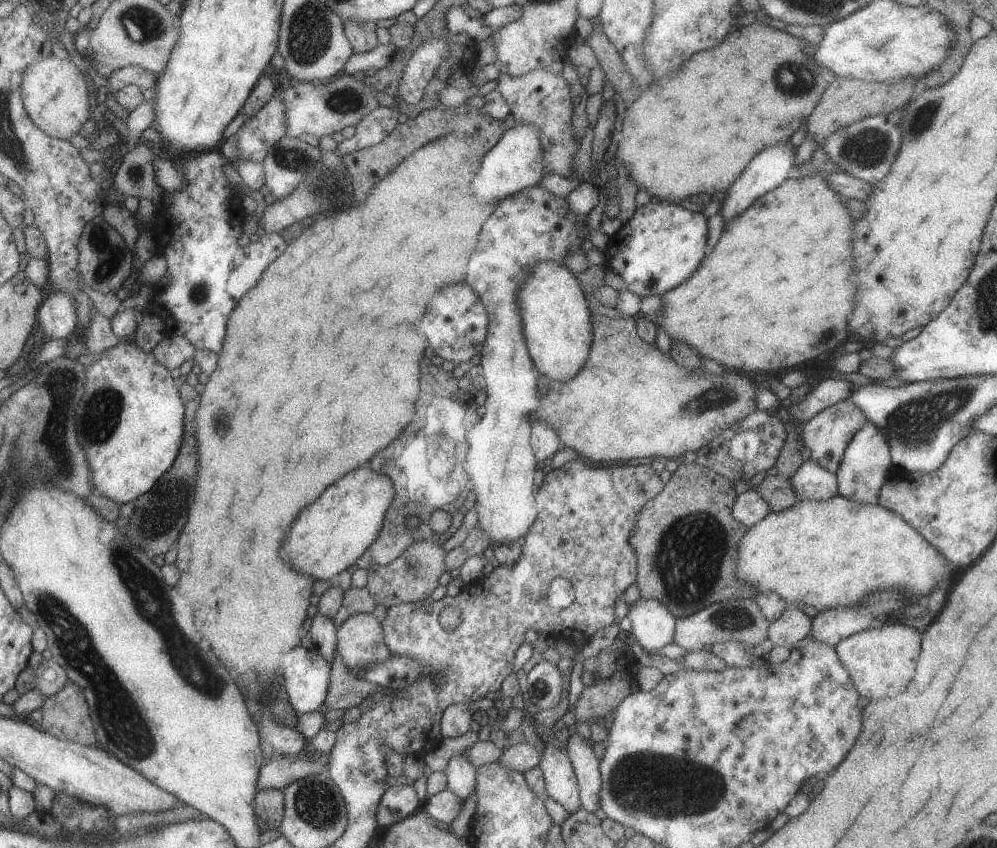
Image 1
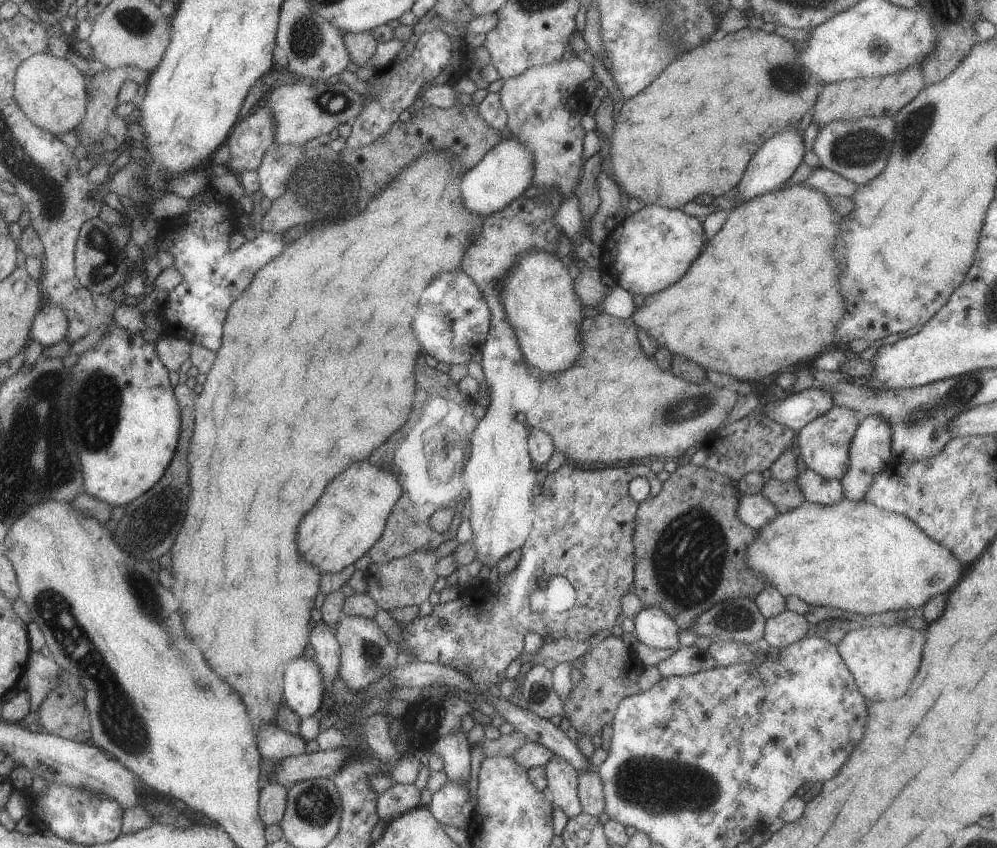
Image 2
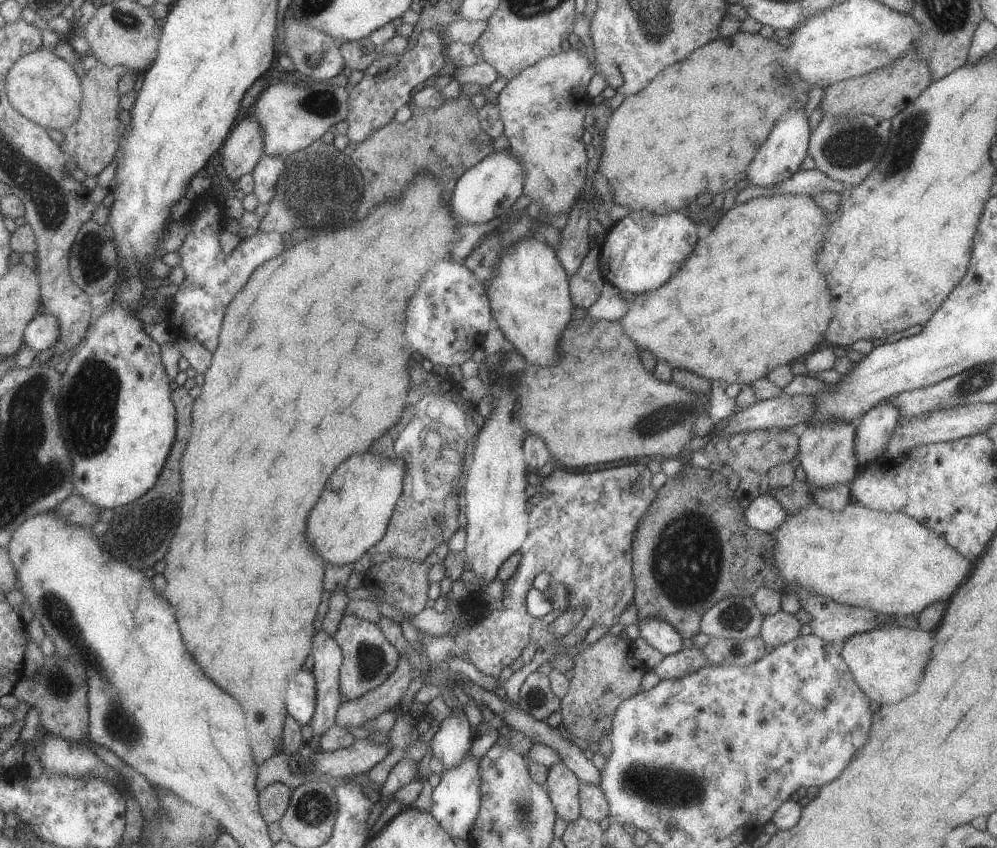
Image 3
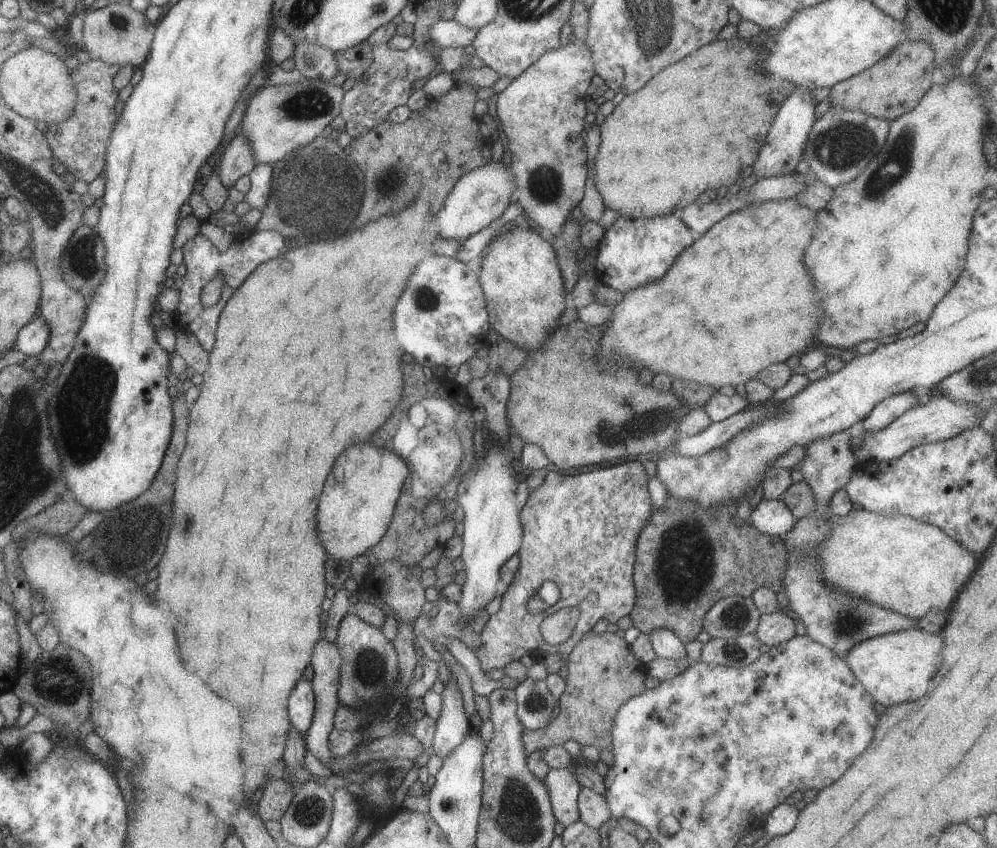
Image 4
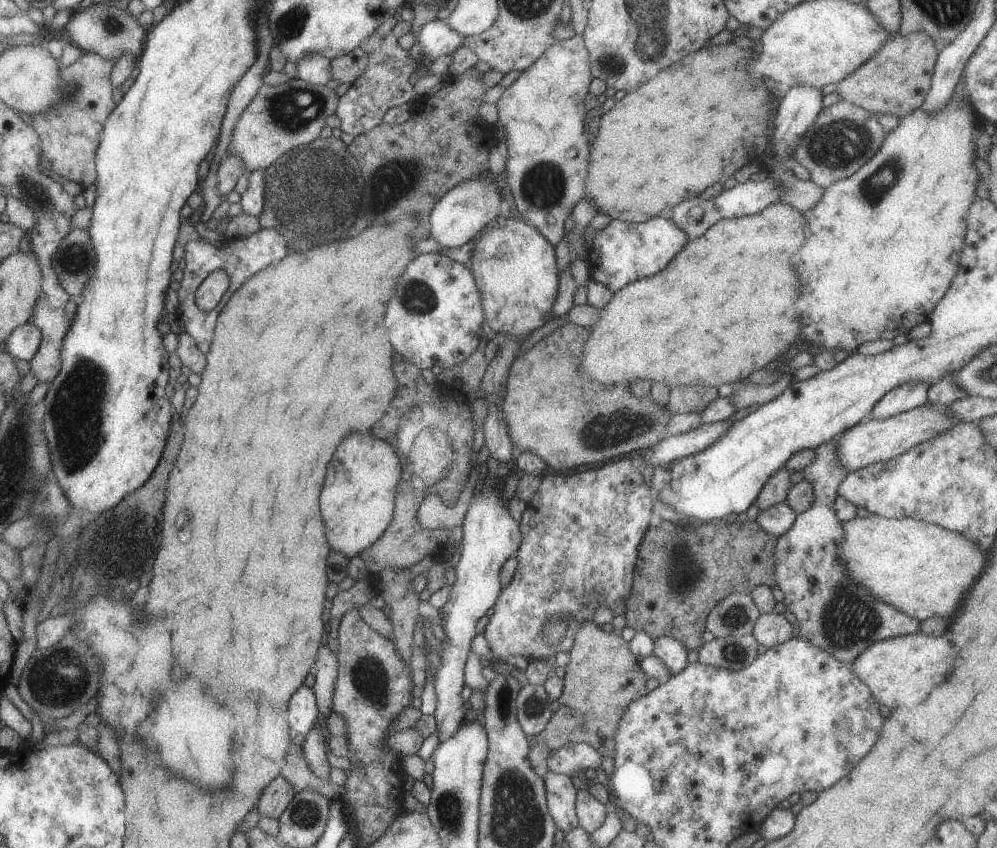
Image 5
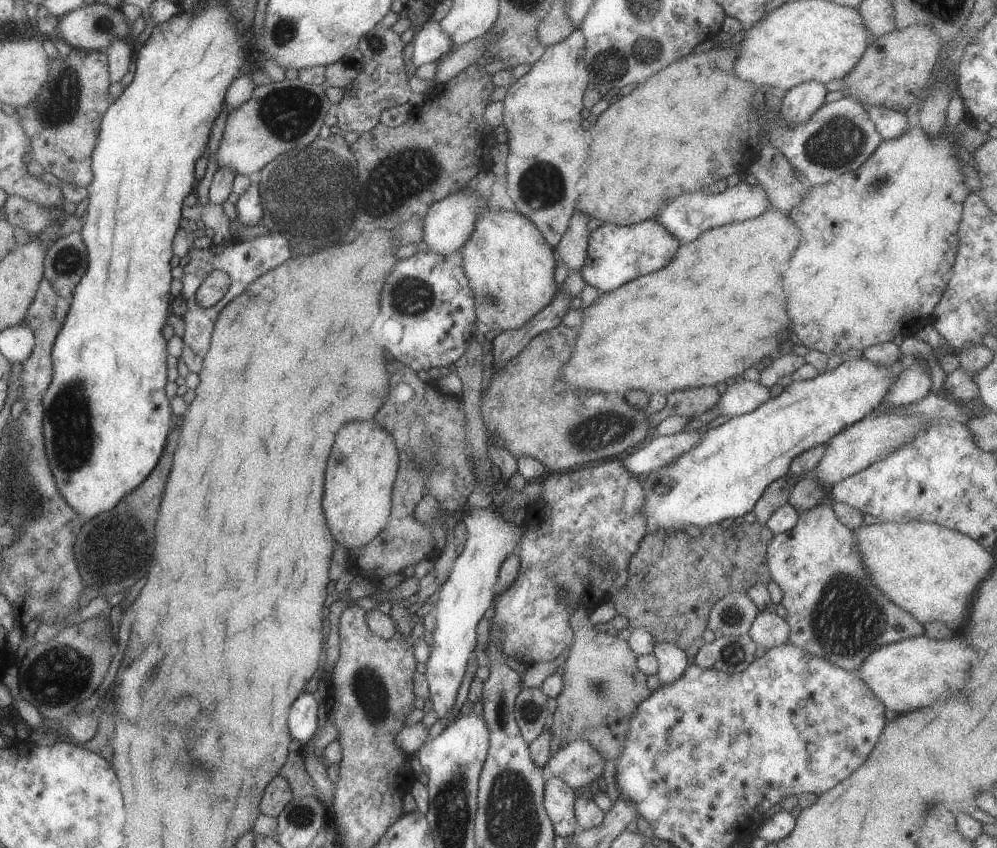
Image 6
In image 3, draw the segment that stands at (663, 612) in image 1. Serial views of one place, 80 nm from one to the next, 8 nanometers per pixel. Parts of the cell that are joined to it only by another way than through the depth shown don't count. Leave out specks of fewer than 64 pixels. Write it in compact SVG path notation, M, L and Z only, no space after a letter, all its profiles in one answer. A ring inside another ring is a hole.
M649 617L639 619L638 636L663 656L672 655L683 648L680 634L666 620Z

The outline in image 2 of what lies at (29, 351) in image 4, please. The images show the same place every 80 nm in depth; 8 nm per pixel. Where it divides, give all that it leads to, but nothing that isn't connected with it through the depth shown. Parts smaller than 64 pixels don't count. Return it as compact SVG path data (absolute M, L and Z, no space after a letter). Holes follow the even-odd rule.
M51 303L45 304L37 312L33 322L30 326L30 340L35 340L43 347L51 346L52 344L58 343L62 338L66 336L68 322L66 319L65 311L58 306L52 305Z

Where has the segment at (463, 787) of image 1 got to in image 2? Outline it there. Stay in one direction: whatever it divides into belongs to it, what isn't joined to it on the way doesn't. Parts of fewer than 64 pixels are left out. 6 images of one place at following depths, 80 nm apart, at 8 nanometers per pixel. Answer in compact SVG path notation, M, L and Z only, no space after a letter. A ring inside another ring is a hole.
M460 729L452 735L439 735L430 750L442 756L446 780L466 787L467 782L469 782L469 752L471 746L467 744L465 738L466 729Z

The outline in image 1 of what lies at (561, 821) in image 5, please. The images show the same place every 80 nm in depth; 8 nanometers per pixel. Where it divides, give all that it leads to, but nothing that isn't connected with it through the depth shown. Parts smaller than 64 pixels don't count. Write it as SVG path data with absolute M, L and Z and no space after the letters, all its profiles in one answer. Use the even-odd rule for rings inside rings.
M551 743L545 745L538 767L544 778L546 796L561 804L569 814L579 809L578 784L566 749Z

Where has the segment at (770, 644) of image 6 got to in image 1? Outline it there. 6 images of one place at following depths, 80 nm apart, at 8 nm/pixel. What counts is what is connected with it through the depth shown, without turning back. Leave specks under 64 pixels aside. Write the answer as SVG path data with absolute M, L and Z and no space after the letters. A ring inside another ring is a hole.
M787 603L777 620L768 624L768 638L774 645L791 646L802 641L812 629L812 618L805 615L795 605Z

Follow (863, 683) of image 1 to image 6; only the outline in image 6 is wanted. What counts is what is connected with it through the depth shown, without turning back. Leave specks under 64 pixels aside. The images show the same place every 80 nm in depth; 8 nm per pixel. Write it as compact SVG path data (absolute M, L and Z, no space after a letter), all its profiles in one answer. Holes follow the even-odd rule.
M923 635L873 650L855 674L871 688L885 708L893 712L909 712L933 704L933 700L947 692L961 690L965 686L963 674L973 658L971 650L957 636L953 640L929 640Z

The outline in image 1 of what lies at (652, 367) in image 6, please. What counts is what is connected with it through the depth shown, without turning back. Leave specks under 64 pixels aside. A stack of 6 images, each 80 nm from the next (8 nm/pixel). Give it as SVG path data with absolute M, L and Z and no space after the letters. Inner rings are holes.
M826 169L799 178L793 174L775 188L757 197L753 204L750 204L741 214L724 224L714 250L703 258L701 264L685 282L661 295L665 312L662 316L651 318L657 328L661 327L666 335L670 336L670 340L681 339L682 342L687 342L689 346L693 346L699 354L709 356L715 362L723 364L725 368L733 368L733 370L781 375L787 370L803 364L805 360L829 358L827 352L833 351L850 334L847 319L854 307L857 286L849 280L853 274L853 254L851 254L851 240L853 238L851 236L853 236L853 220L849 216L846 200L829 186L826 181Z

